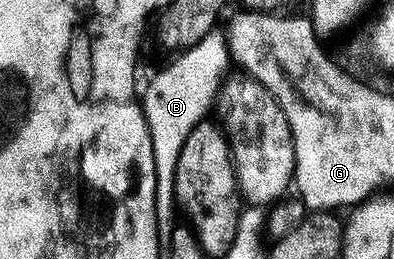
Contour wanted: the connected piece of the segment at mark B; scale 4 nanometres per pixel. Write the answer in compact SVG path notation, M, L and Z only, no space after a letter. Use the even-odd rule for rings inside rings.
M221 31L209 32L200 42L191 48L183 48L167 68L162 68L150 80L146 93L141 93L142 113L146 115L146 125L152 138L152 154L156 162L156 234L162 232L162 240L166 240L166 232L172 234L176 227L174 212L174 179L176 178L176 162L180 162L180 150L184 150L184 142L188 142L188 134L200 121L207 119L209 110L220 96L224 84L222 75L226 67L231 67L230 46Z

